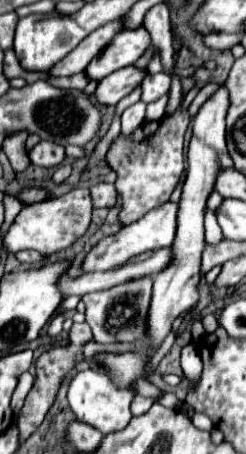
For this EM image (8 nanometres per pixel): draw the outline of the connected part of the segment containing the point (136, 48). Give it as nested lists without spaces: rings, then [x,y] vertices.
[[[141,25],[137,29],[127,29],[115,35],[115,39],[101,51],[97,59],[87,65],[87,77],[101,81],[115,69],[133,65],[151,47],[151,35]]]

